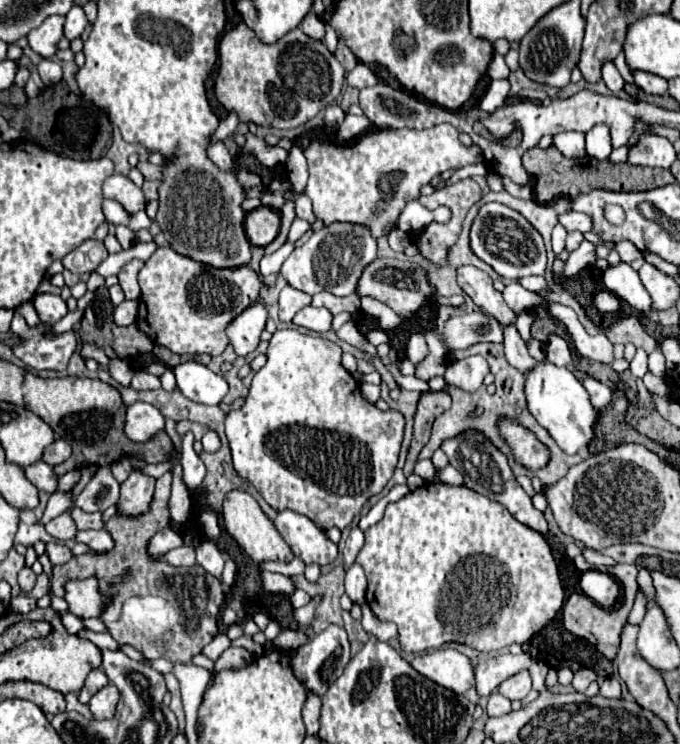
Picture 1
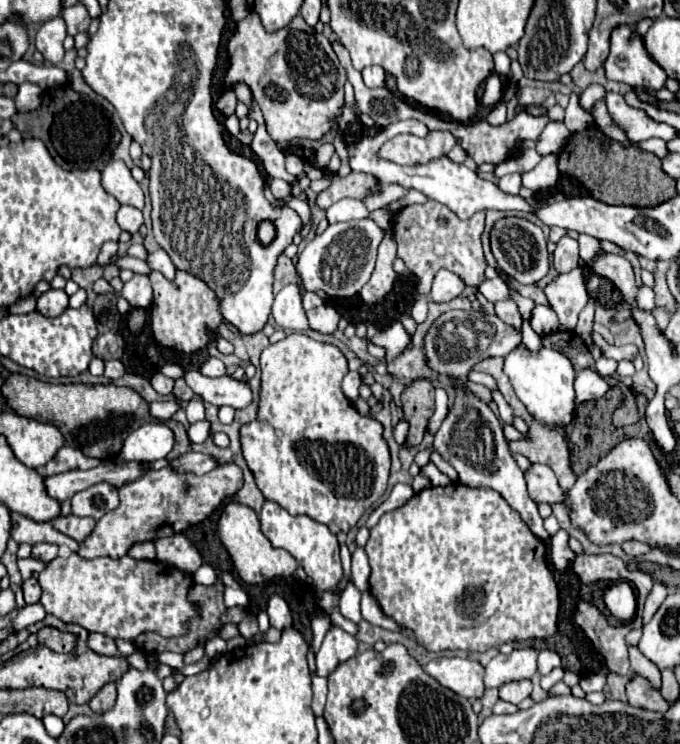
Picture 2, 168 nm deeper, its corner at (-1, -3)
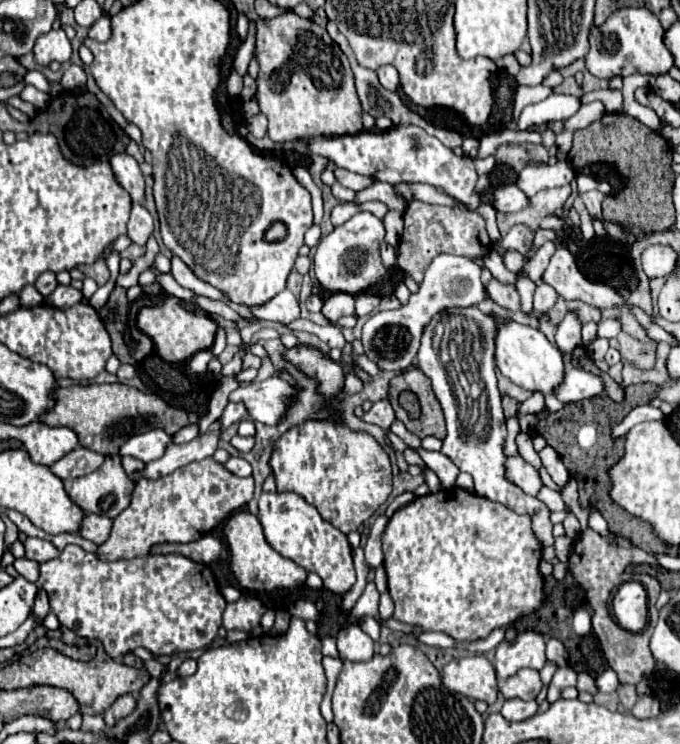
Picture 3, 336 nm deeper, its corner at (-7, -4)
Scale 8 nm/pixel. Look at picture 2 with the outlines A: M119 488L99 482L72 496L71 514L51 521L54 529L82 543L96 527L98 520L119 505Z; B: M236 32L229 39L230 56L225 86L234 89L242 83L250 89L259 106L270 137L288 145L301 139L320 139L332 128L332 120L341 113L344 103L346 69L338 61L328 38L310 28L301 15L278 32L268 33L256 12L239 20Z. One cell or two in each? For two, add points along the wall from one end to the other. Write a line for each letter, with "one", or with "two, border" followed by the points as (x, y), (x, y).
A: two, border (71, 513), (78, 516), (92, 517), (96, 521)
B: one

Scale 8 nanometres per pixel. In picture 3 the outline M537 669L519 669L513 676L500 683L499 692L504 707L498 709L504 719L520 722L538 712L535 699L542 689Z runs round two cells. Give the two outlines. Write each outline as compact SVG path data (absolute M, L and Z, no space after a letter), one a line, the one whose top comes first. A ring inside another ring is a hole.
M519 669L513 676L500 683L500 697L529 701L537 697L542 689L542 684L537 669Z
M503 699L504 707L498 709L504 719L512 722L520 722L533 717L538 712L536 699L523 701L522 699Z

